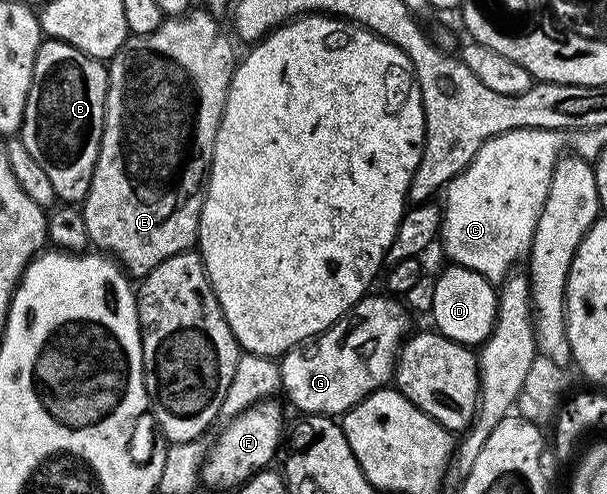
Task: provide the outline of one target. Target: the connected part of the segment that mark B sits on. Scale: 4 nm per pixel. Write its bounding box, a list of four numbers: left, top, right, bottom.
[20,37,110,204]

